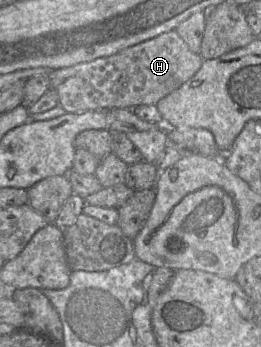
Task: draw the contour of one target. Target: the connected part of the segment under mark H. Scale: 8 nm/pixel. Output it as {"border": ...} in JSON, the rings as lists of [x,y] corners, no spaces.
{"border":[[[175,30],[128,47],[114,55],[102,57],[72,67],[52,70],[47,76],[50,89],[57,92],[59,106],[67,113],[95,110],[134,109],[141,105],[156,105],[162,98],[189,81],[201,68],[203,59],[192,52]]]}

